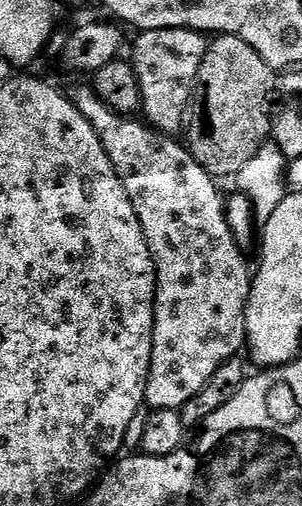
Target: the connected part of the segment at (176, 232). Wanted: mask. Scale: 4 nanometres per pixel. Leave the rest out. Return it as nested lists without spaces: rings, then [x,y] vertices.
[[[84,83],[84,85],[78,86],[73,93],[70,93],[70,100],[74,102],[80,114],[94,127],[94,131],[98,135],[98,139],[102,143],[102,147],[106,151],[106,155],[110,159],[110,163],[122,183],[122,187],[126,187],[126,195],[130,195],[130,203],[134,203],[134,211],[138,215],[138,223],[142,227],[144,238],[150,247],[152,262],[156,268],[156,302],[154,303],[152,358],[150,359],[150,367],[148,368],[148,382],[146,383],[144,400],[149,410],[175,409],[179,411],[186,403],[190,403],[190,399],[194,399],[194,395],[198,395],[198,391],[202,391],[202,387],[206,387],[206,383],[210,383],[210,375],[214,375],[214,371],[218,371],[218,367],[222,367],[222,363],[226,363],[226,359],[237,356],[245,348],[248,339],[248,332],[246,331],[246,307],[248,306],[248,296],[252,290],[253,278],[250,269],[248,273],[248,261],[244,258],[245,250],[236,242],[236,236],[230,231],[226,201],[223,196],[220,198],[220,189],[216,186],[219,185],[217,178],[208,174],[192,158],[187,148],[181,142],[180,145],[176,142],[177,138],[175,136],[159,133],[151,125],[136,117],[124,117],[121,113],[114,112],[110,107],[106,107],[106,103],[102,103],[102,99],[96,94],[91,84]]]

